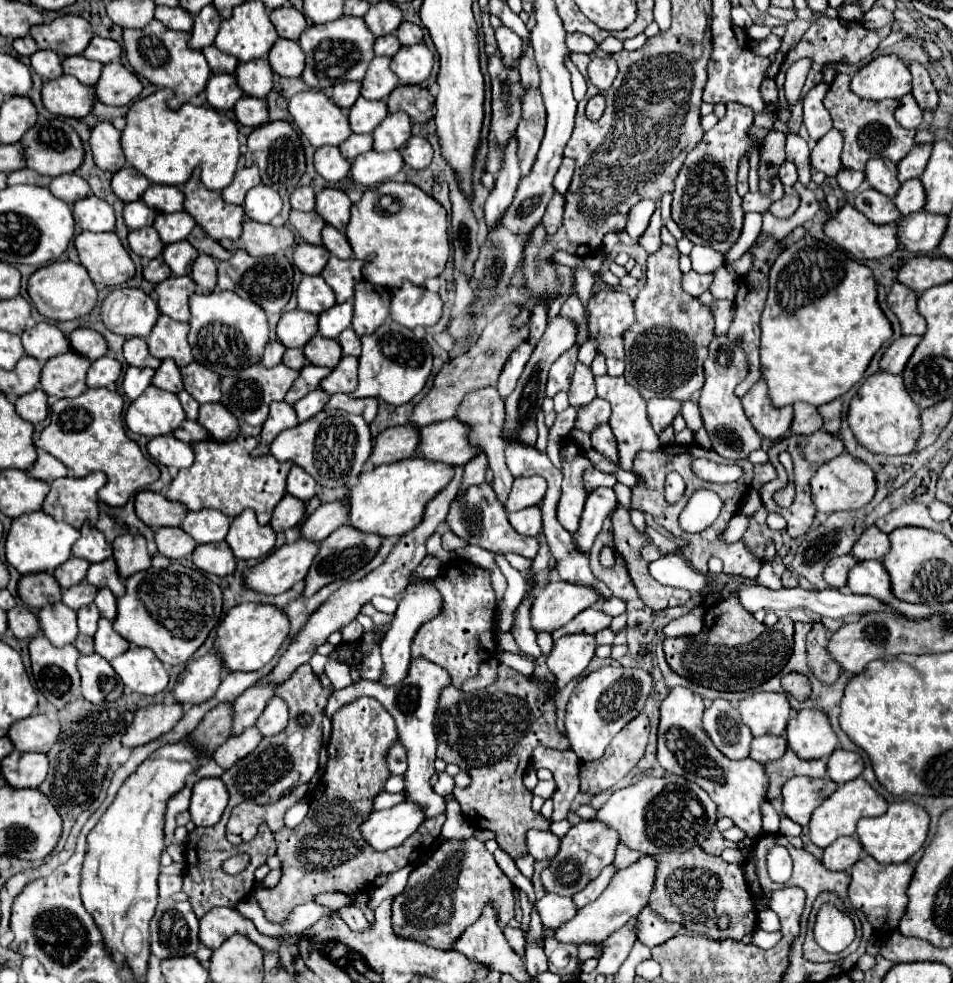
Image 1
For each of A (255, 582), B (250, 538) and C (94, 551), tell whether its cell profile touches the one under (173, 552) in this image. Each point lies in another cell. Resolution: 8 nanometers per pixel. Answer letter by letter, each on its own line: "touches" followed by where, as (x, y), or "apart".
A: apart
B: apart
C: apart

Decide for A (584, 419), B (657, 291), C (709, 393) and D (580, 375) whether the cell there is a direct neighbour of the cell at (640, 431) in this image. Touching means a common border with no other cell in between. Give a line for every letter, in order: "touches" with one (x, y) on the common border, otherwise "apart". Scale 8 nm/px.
A: touches (609, 405)
B: touches (629, 382)
C: apart
D: touches (595, 386)

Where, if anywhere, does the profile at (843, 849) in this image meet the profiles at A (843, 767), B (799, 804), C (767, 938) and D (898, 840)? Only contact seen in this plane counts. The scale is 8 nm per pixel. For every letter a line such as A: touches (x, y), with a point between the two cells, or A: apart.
A: apart
B: apart
C: apart
D: touches (860, 843)

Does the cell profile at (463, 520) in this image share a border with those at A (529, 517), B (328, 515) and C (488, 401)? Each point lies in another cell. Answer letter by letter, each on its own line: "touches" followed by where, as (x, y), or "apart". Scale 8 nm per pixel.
A: touches (516, 530)
B: apart
C: touches (496, 497)

